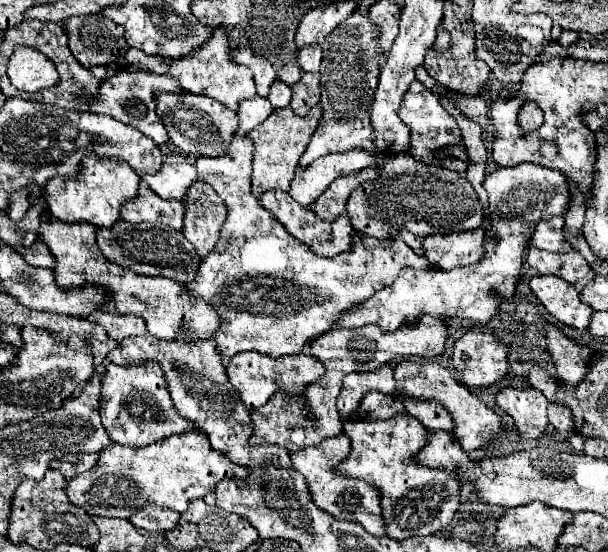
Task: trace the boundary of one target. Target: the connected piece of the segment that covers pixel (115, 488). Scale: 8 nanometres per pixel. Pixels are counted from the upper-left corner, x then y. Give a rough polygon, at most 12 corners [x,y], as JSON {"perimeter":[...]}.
{"perimeter":[[205,432],[109,444],[67,496],[91,516],[183,512],[245,466]]}

